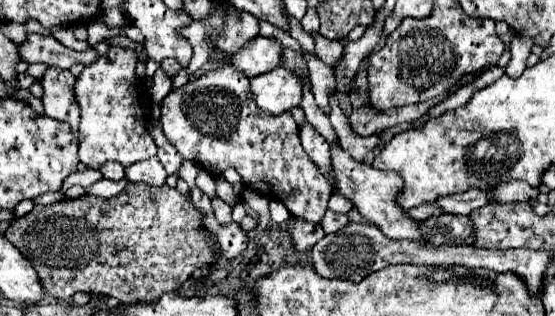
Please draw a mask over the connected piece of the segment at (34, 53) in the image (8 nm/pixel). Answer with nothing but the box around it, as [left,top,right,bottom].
[17,34,97,68]

